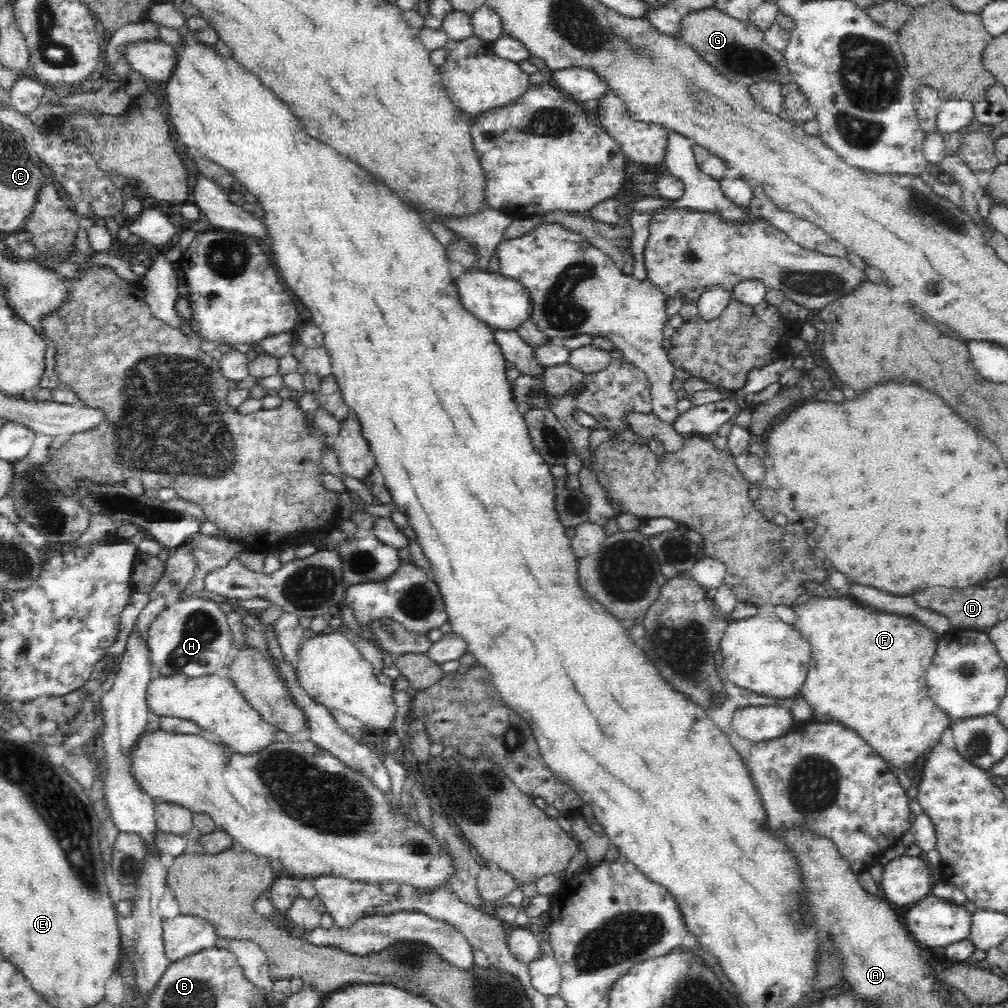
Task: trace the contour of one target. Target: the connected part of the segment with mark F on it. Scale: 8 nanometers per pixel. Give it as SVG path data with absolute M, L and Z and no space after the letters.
M845 592L840 598L823 597L820 598L820 600L810 600L806 604L800 604L793 608L797 614L793 626L812 648L812 659L807 670L805 681L801 686L800 696L808 701L808 704L814 711L824 714L824 716L836 718L836 722L841 722L844 725L848 724L848 728L851 728L856 731L856 733L860 734L860 736L864 737L864 741L872 745L874 750L877 753L880 753L880 756L882 756L884 760L888 760L896 770L900 770L900 772L912 771L914 764L918 762L920 756L932 752L932 750L940 744L942 734L946 732L946 728L948 728L949 725L948 715L943 710L940 710L940 708L928 698L926 684L922 682L922 676L924 676L924 680L926 680L926 668L931 664L933 656L936 654L940 637L912 617L903 617L896 614L890 616L890 614L880 614L880 612L872 612L872 610L866 610L866 608L867 607L856 604L856 602L854 602L849 595L845 594Z

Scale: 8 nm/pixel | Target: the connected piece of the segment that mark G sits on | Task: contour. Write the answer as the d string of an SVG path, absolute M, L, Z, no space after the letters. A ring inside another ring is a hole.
M721 7L706 8L689 12L682 18L682 40L696 49L712 67L722 73L728 80L738 81L746 87L760 82L778 82L781 85L793 82L790 67L786 63L784 52L770 46L764 38L764 31L754 23L742 22L728 16ZM786 80L786 82L784 82Z

